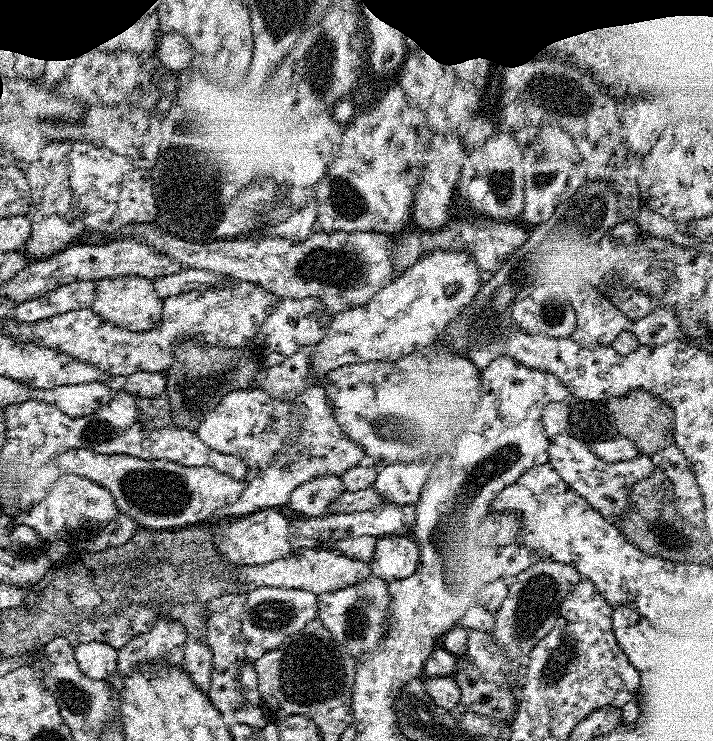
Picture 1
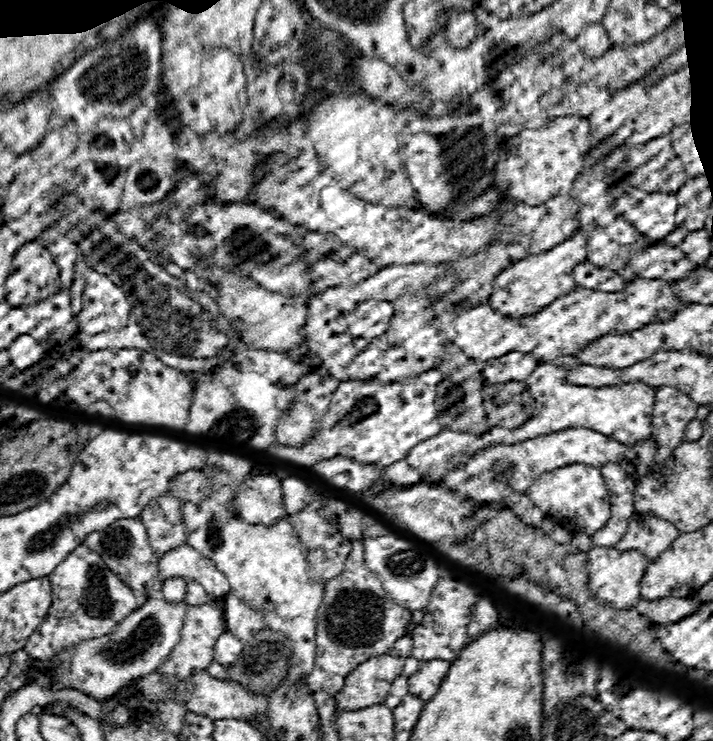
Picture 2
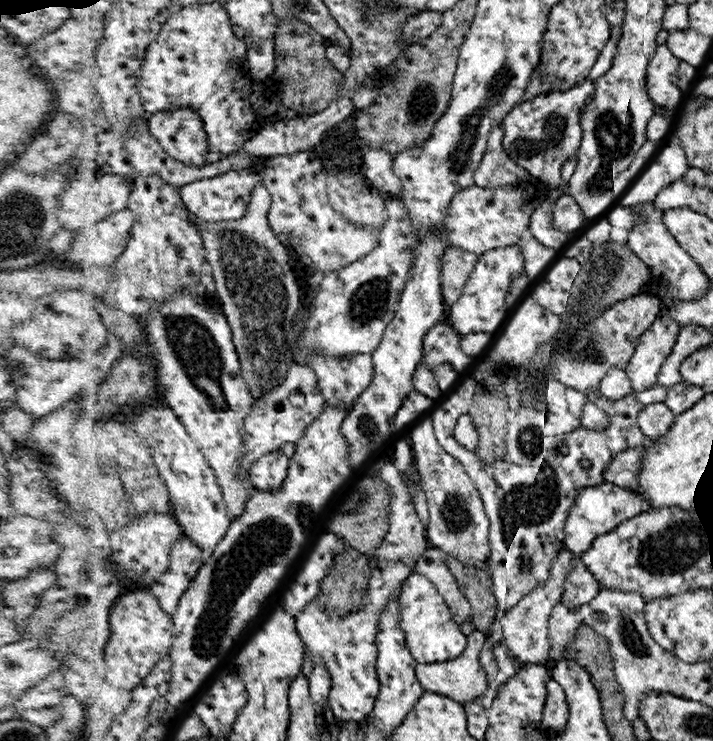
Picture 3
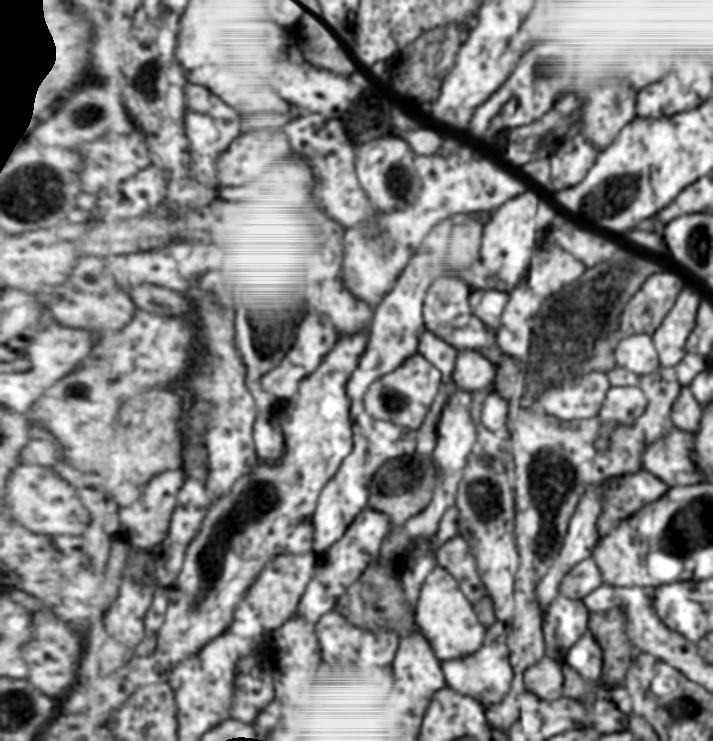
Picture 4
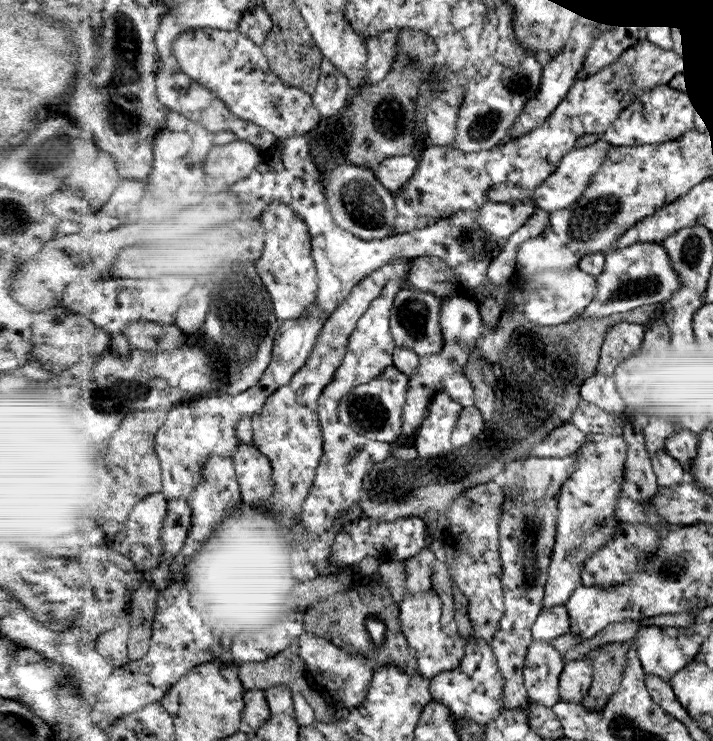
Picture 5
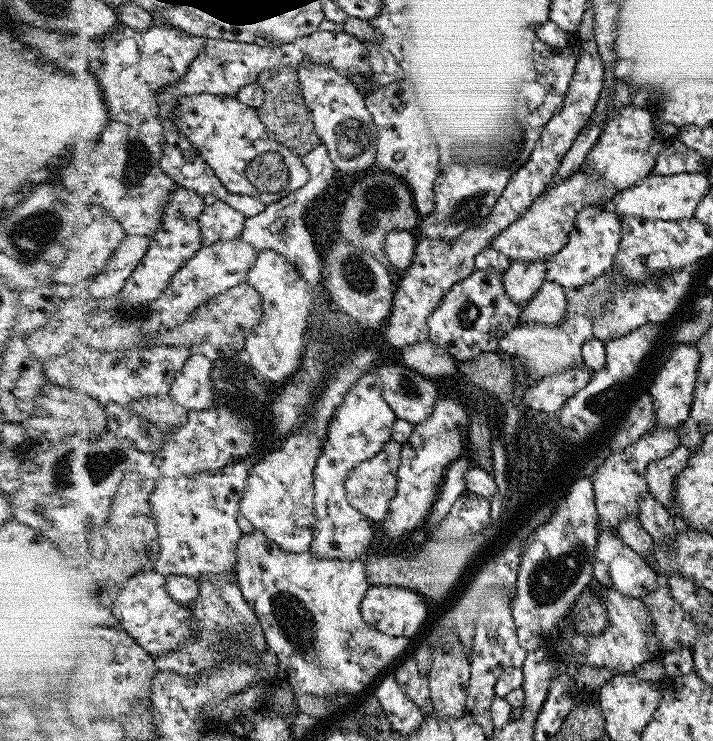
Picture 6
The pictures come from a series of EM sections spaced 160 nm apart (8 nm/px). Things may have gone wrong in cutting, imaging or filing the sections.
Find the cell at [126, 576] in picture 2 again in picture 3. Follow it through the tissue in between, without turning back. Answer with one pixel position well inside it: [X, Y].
[498, 170]

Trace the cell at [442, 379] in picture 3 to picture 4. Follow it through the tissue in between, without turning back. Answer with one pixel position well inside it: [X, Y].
[472, 372]

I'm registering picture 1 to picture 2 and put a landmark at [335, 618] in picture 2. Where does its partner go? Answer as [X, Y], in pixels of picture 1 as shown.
[333, 662]

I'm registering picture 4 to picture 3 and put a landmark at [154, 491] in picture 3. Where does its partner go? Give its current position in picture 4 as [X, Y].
[161, 448]

